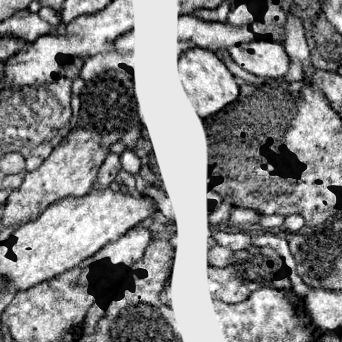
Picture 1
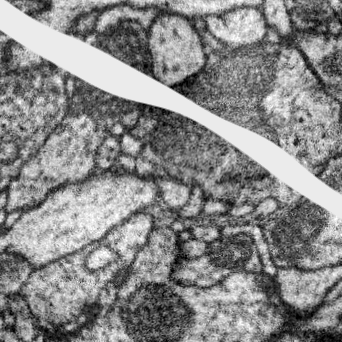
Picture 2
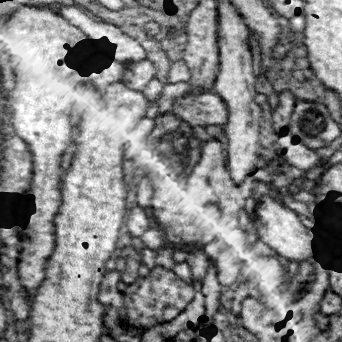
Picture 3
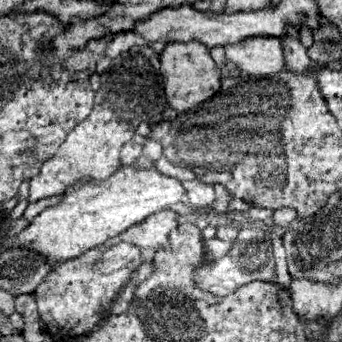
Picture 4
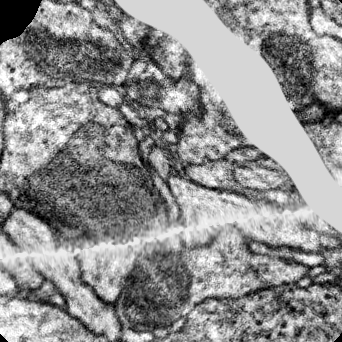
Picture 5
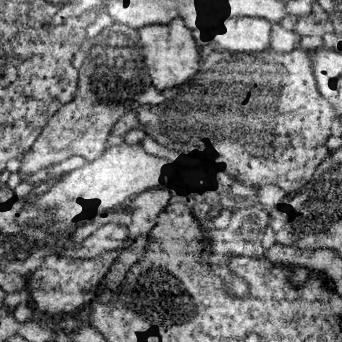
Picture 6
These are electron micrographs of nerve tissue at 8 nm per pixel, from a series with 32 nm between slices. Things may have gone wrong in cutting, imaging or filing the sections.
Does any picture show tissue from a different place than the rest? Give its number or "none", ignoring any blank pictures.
3

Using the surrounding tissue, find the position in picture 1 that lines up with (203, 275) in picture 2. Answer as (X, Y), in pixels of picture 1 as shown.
(229, 289)

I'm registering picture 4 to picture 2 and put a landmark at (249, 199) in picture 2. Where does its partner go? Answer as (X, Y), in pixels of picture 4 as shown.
(270, 204)

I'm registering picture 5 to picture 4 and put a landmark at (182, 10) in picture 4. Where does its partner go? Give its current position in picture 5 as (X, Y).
(76, 311)

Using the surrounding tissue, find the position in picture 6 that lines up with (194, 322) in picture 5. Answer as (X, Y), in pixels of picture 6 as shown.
(68, 73)

